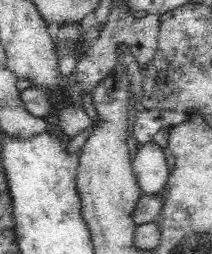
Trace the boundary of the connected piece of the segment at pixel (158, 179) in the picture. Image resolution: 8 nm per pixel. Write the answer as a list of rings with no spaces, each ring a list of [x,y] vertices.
[[[154,142],[138,145],[132,164],[143,194],[156,194],[164,188],[169,175],[166,155],[160,145]]]

